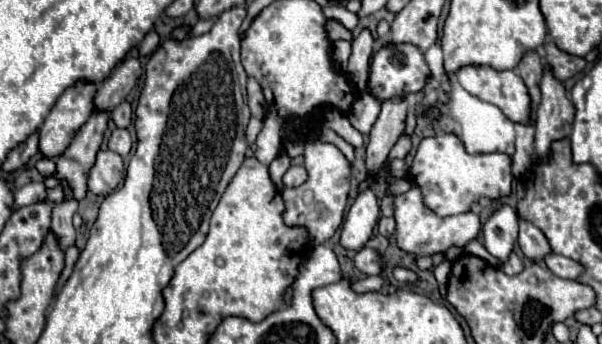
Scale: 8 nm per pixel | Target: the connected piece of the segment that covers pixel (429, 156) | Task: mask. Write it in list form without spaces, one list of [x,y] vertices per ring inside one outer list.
[[[451,132],[423,138],[411,160],[407,176],[421,190],[423,204],[437,216],[455,216],[461,212],[469,212],[471,206],[481,198],[499,200],[503,196],[509,196],[513,184],[509,154],[469,154],[463,142]]]

